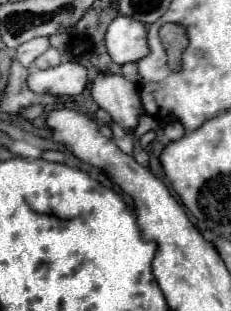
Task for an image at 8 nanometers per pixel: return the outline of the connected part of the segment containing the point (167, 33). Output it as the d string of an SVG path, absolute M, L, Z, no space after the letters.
M165 24L161 28L161 40L163 46L167 48L169 54L169 64L177 66L179 64L179 54L183 52L183 48L187 46L187 38L185 38L185 26L181 24Z

